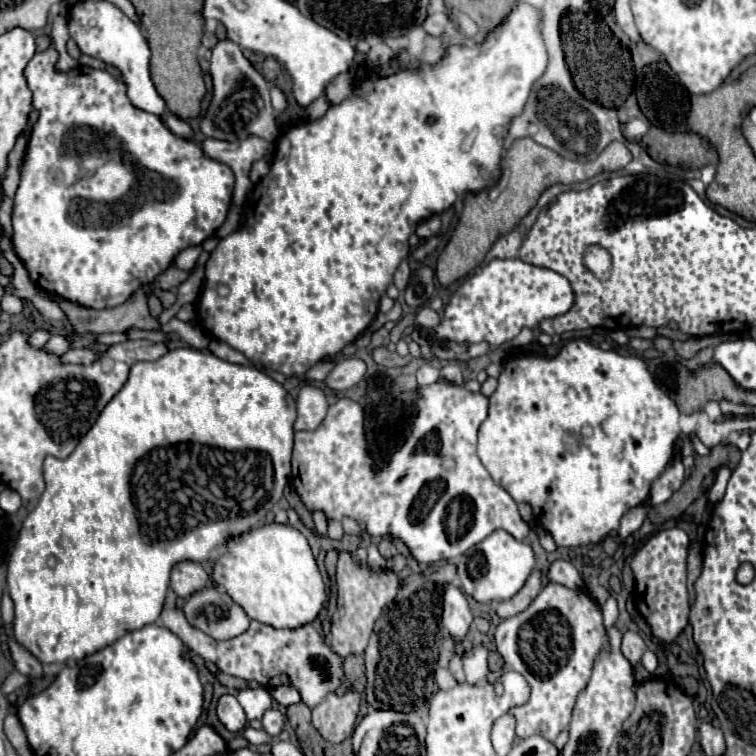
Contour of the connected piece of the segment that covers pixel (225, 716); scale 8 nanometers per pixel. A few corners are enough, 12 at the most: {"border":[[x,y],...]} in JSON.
{"border":[[236,696],[218,700],[216,712],[230,732],[242,732],[248,724]]}

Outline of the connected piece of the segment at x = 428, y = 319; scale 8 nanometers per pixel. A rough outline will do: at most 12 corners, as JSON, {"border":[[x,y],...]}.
{"border":[[418,308],[416,326],[424,330],[434,328],[440,320],[432,308]]}

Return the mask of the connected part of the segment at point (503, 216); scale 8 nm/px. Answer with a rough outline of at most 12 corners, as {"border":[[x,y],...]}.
{"border":[[532,138],[508,148],[508,188],[468,192],[436,264],[442,286],[474,270],[552,184],[624,168],[612,142],[592,162]]}

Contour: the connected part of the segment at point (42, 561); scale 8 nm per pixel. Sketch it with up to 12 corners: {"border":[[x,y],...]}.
{"border":[[136,362],[8,562],[16,642],[82,660],[256,526],[296,402]]}

